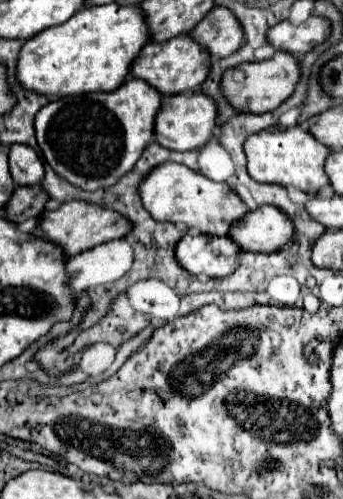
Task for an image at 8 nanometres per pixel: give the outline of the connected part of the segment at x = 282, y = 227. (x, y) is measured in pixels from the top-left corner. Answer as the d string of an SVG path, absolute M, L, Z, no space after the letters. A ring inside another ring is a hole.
M263 205L229 227L229 239L243 251L273 253L293 239L293 223L277 207Z

